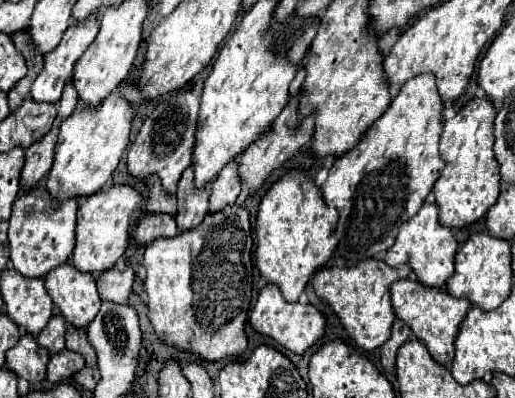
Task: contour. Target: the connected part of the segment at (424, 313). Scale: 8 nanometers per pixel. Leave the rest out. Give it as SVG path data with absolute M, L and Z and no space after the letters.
M405 278L401 282L391 284L391 306L393 306L395 316L399 320L403 320L411 328L415 338L427 346L431 358L437 364L449 368L453 352L455 352L455 348L453 348L455 332L459 332L459 326L461 326L467 310L471 308L471 304L463 298L455 298L455 296L447 294L443 288L429 288L417 280Z

